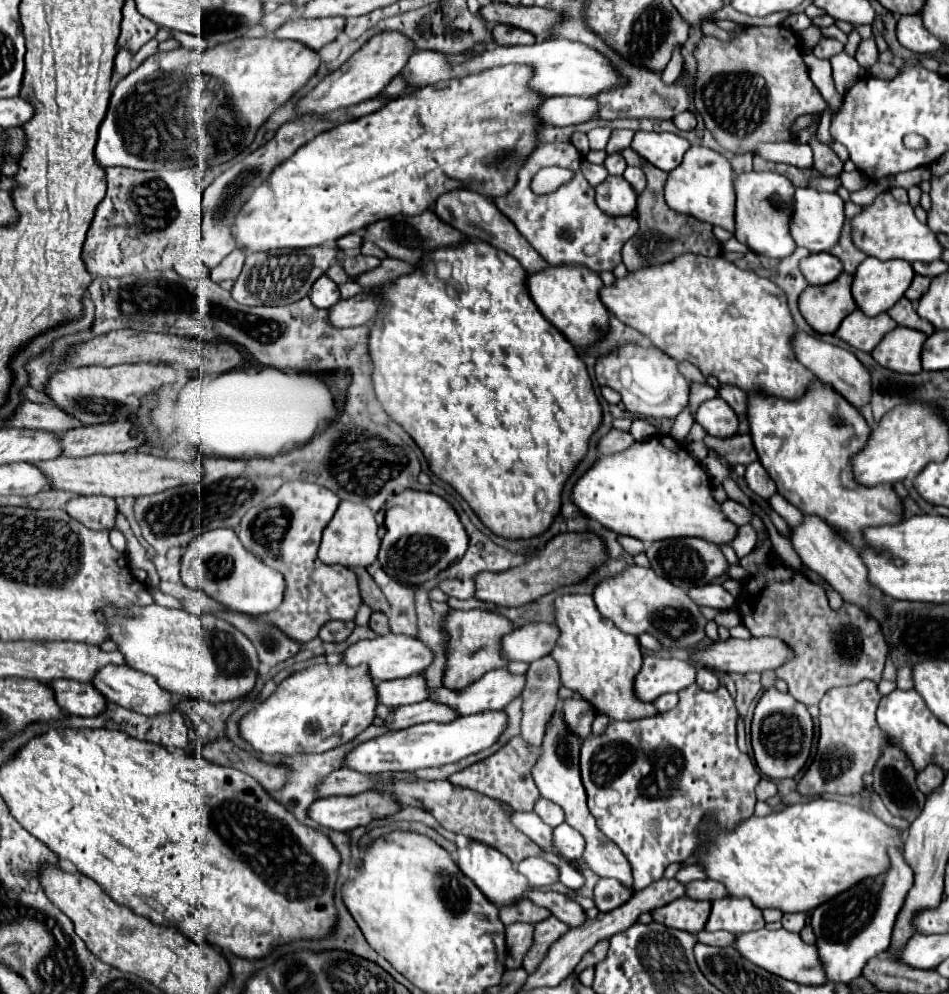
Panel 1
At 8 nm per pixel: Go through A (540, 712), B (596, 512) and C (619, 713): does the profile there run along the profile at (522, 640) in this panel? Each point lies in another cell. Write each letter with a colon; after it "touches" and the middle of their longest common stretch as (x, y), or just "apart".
A: touches (540, 658)
B: apart
C: touches (558, 636)

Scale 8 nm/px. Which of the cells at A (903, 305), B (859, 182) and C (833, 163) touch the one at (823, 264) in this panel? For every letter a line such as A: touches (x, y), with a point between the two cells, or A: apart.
A: apart
B: apart
C: apart

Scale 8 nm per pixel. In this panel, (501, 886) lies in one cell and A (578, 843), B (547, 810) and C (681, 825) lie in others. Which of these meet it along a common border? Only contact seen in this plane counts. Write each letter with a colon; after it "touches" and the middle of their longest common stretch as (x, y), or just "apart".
A: apart
B: apart
C: apart

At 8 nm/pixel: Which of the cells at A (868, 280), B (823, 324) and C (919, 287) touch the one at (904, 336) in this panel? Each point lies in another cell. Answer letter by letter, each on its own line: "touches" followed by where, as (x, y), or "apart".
A: apart
B: apart
C: apart

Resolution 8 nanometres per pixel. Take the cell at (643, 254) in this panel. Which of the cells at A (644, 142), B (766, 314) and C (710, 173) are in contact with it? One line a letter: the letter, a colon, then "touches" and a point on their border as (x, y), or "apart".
A: touches (647, 160)
B: touches (676, 259)
C: touches (679, 212)

